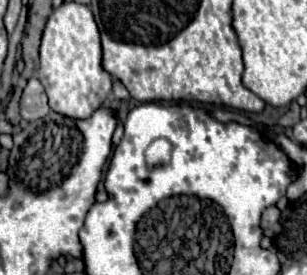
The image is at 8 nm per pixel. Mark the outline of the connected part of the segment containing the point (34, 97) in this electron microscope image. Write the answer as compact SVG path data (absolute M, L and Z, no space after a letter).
M37 77L29 79L27 87L23 89L19 105L21 105L21 117L27 119L27 121L41 119L41 117L45 117L49 113L49 103L47 103L45 89L39 83Z

